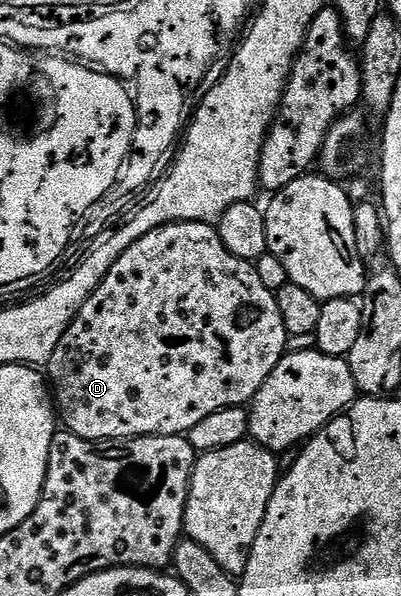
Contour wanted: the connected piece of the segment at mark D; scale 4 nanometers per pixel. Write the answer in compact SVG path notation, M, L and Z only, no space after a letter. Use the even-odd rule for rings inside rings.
M187 222L182 224L164 224L162 228L151 230L151 234L147 234L143 238L139 238L139 242L135 242L128 248L120 258L111 266L109 273L104 276L97 289L87 298L85 305L77 311L77 316L69 324L69 328L63 334L63 338L59 342L59 346L55 346L55 350L51 354L47 365L47 380L51 385L52 395L55 397L55 408L59 413L59 420L68 431L74 436L83 438L84 440L132 440L135 436L180 436L188 434L195 426L199 426L199 422L203 422L203 418L215 414L224 408L239 408L248 405L253 399L253 395L263 386L263 382L267 382L267 378L271 374L271 370L275 370L275 366L281 361L288 346L289 335L283 326L283 314L279 314L279 302L276 295L271 290L267 290L267 286L263 286L263 282L259 279L256 267L248 260L240 260L235 258L235 254L231 254L231 250L227 250L227 246L223 246L221 235L217 233L216 227L212 223L204 224L203 222Z

